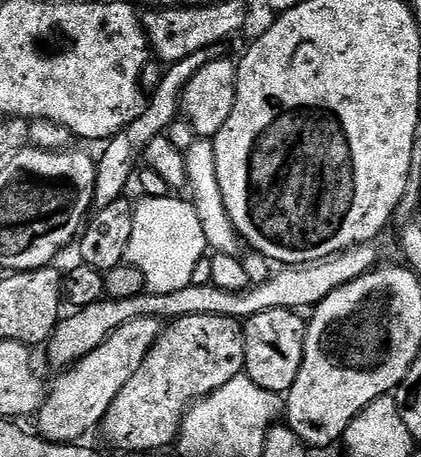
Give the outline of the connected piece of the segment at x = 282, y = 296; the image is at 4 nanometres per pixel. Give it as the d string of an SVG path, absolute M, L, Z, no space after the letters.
M356 244L353 248L347 248L344 252L334 252L330 258L325 260L314 260L307 264L299 266L284 266L279 270L273 271L261 284L253 283L244 289L243 292L230 292L215 288L211 284L196 286L187 284L182 290L174 290L170 294L158 294L157 292L143 291L134 298L122 298L121 300L109 300L107 298L94 302L85 308L75 309L71 314L65 315L60 323L56 325L56 332L52 339L46 345L46 355L53 369L61 368L67 370L76 363L77 360L86 358L86 354L90 354L90 350L98 350L98 346L102 346L102 342L110 334L114 334L114 330L118 330L118 326L126 326L126 322L134 322L138 318L150 318L161 322L171 322L173 320L181 320L184 316L231 316L233 318L247 318L254 314L262 314L266 310L278 310L279 308L290 308L293 310L311 310L334 290L338 290L338 286L346 286L346 282L354 282L354 278L358 278L362 274L372 271L377 265L375 247L372 244Z

